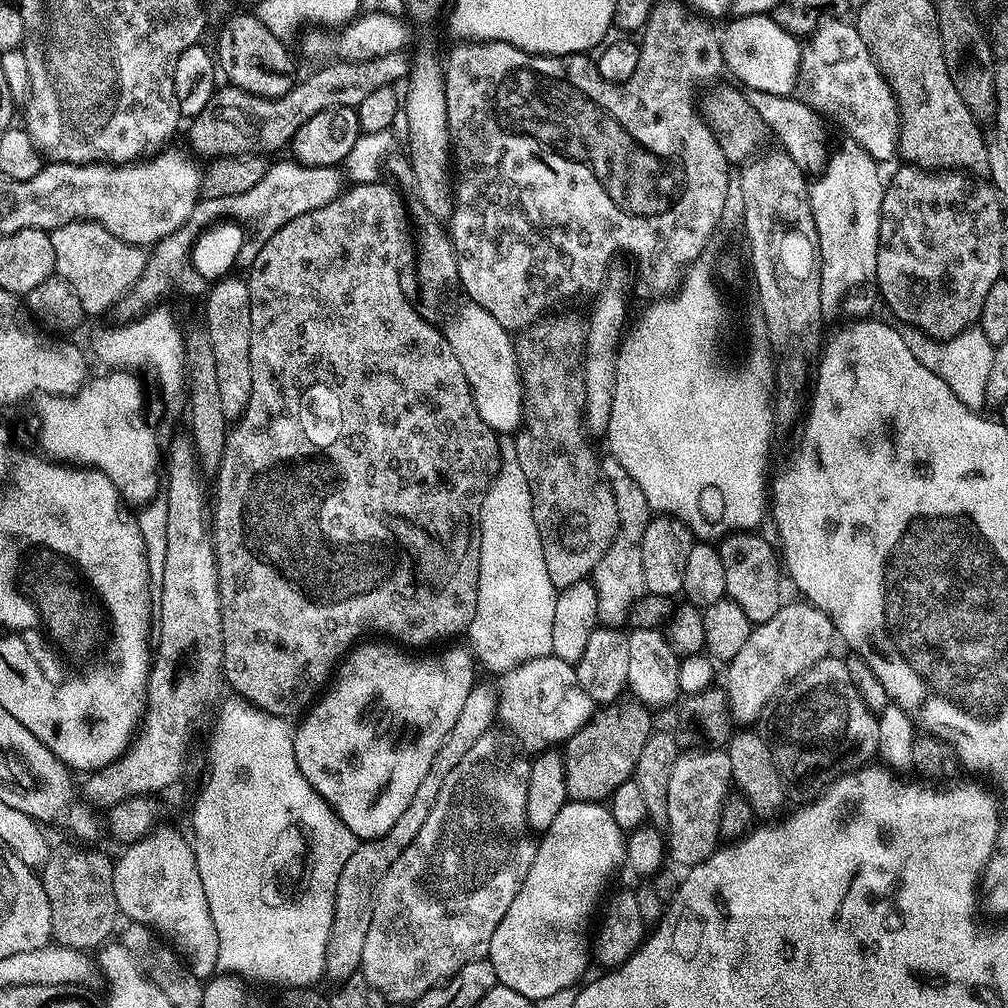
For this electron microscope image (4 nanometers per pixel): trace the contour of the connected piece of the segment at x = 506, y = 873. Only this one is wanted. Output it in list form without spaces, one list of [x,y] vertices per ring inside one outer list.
[[[500,726],[489,728],[486,734],[482,734],[482,738],[478,738],[478,742],[474,742],[474,746],[470,746],[466,758],[462,758],[462,762],[458,762],[458,766],[454,766],[450,778],[446,778],[446,782],[442,782],[442,790],[438,790],[438,802],[434,806],[434,810],[430,810],[426,822],[422,822],[422,830],[418,830],[418,838],[414,838],[414,842],[410,842],[410,846],[406,846],[406,850],[402,850],[398,862],[394,862],[394,866],[390,866],[390,870],[386,870],[382,882],[376,888],[374,914],[370,918],[370,930],[366,933],[366,946],[362,946],[362,962],[360,963],[360,972],[364,980],[370,982],[370,986],[374,986],[374,990],[382,993],[385,1000],[392,1004],[411,1005],[419,996],[426,994],[426,990],[444,984],[454,974],[458,974],[458,970],[462,970],[462,966],[487,957],[490,950],[490,938],[494,938],[494,930],[498,930],[498,922],[502,922],[506,910],[510,910],[510,902],[514,902],[514,898],[520,892],[520,884],[526,878],[536,857],[537,841],[534,839],[533,829],[528,826],[528,815],[526,814],[526,794],[531,765],[529,753],[525,751],[511,731]]]

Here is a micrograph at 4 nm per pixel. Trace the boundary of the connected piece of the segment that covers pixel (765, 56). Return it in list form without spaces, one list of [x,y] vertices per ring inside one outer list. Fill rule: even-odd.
[[[767,13],[735,17],[730,22],[721,35],[725,69],[732,72],[745,89],[791,95],[799,83],[801,41]]]

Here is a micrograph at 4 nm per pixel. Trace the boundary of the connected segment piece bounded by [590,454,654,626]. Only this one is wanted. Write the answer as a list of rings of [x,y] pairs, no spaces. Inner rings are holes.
[[[610,454],[600,461],[600,468],[604,471],[604,478],[612,487],[614,502],[618,502],[618,526],[614,542],[606,554],[602,554],[602,562],[594,566],[591,582],[598,590],[599,623],[604,626],[620,626],[628,619],[628,610],[638,598],[645,594],[644,579],[642,578],[642,534],[646,534],[648,521],[652,519],[654,511],[642,494],[638,482],[626,474],[626,466],[618,462]]]

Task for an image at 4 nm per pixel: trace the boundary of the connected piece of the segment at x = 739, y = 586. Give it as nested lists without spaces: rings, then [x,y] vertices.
[[[732,530],[724,541],[719,541],[718,547],[722,558],[722,567],[726,574],[726,596],[727,599],[738,602],[738,607],[745,612],[746,618],[755,626],[770,621],[774,615],[778,614],[782,605],[780,599],[780,576],[782,580],[782,564],[778,559],[777,549],[773,541],[767,540],[756,530]]]

